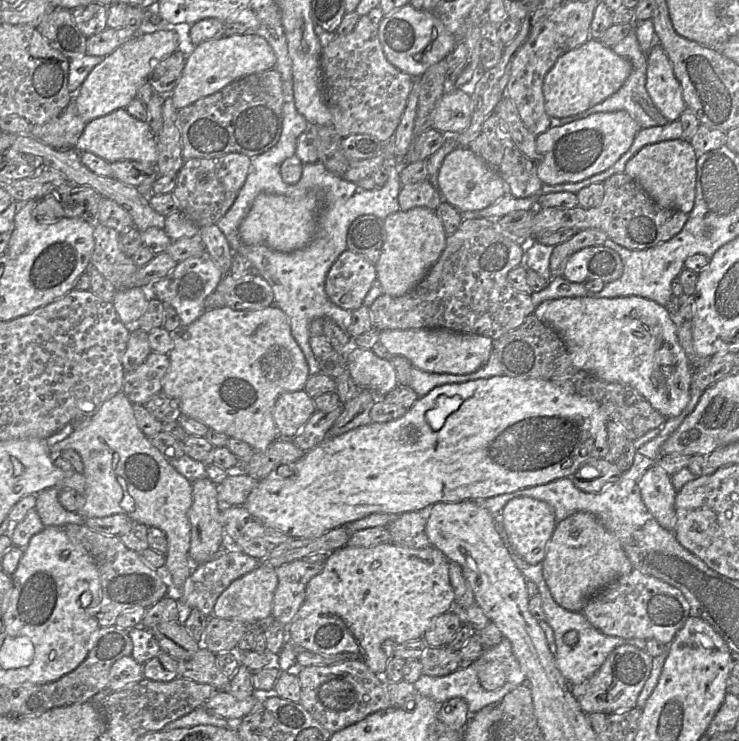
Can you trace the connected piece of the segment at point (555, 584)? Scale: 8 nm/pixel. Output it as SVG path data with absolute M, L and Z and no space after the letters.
M585 511L576 512L557 523L542 567L553 599L563 608L575 612L581 612L591 597L633 570L619 540L596 516Z

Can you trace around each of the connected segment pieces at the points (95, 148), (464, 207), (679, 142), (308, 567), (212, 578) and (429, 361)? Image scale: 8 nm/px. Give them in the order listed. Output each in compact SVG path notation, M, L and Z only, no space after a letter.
M118 109L86 123L75 149L79 153L91 152L109 163L131 160L156 164L158 159L157 140L150 126L146 121L131 116L125 109Z
M458 147L445 157L438 173L437 188L443 200L460 212L485 209L508 193L507 185L499 172L487 165L468 147Z
M684 139L668 140L644 146L625 165L624 174L632 178L660 207L689 214L693 209L697 156Z
M296 560L276 569L278 585L274 594L272 616L289 626L302 606L310 580L324 569L322 562Z
M222 550L212 560L198 565L185 582L181 606L197 608L204 615L212 617L213 609L219 596L237 579L252 572L261 564L261 560L240 550Z
M449 329L382 330L379 342L392 355L406 357L414 367L434 373L469 374L483 367L493 351L494 340Z

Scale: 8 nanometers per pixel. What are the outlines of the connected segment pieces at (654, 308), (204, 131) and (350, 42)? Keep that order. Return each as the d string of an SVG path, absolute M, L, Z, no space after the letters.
M638 296L559 298L543 301L535 307L533 315L559 334L575 367L603 381L633 387L666 418L678 416L687 406L691 397L692 366L678 342L675 325L663 306Z
M270 69L267 71L255 73L240 78L232 82L231 84L227 85L225 88L218 91L217 93L201 98L196 102L194 102L193 104L178 110L178 119L179 119L179 127L180 127L181 142L182 142L182 156L185 159L185 161L193 158L210 159L214 157L223 156L231 152L241 153L251 158L258 156L271 149L279 140L281 135L282 120L283 120L282 109L283 109L282 79L280 73L276 69Z
M360 16L354 29L347 35L336 36L321 53L320 66L323 78L325 101L332 115L332 126L342 138L354 134L368 134L381 143L391 139L400 123L407 105L413 79L393 66L385 57L378 36L378 26L370 18Z

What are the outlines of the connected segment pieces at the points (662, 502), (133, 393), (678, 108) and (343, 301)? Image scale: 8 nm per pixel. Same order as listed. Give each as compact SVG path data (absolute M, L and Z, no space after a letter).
M653 464L642 475L639 488L642 500L651 514L663 528L674 533L677 491L672 485L671 476L661 466Z
M152 351L141 365L125 374L122 391L133 404L144 405L151 396L162 391L169 366L168 354Z
M660 44L654 45L647 55L646 90L669 122L679 119L686 108L682 88Z
M346 249L327 274L325 292L335 305L354 311L363 305L376 279L375 265L361 254Z

